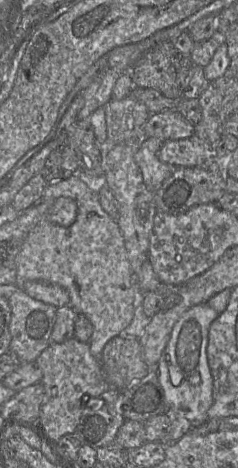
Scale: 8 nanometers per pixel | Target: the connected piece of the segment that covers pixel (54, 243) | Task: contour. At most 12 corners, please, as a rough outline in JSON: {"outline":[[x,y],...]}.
{"outline":[[74,174],[40,202],[76,201],[46,218],[16,257],[17,284],[64,288],[91,322],[89,348],[133,319],[134,277],[97,184]]}

